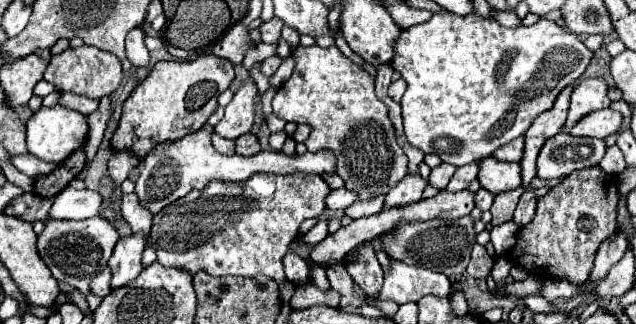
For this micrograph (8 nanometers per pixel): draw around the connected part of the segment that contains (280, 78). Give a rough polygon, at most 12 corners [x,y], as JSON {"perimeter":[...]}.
{"perimeter":[[285,58],[270,78],[273,87],[280,87],[292,75],[295,62]]}

